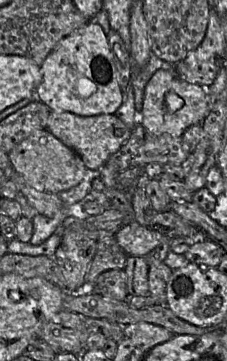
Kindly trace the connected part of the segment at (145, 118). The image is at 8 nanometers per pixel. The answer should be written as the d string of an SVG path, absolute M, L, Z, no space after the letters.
M159 69L145 86L139 124L156 136L181 138L188 127L202 124L210 109L207 88L186 82L174 70Z

